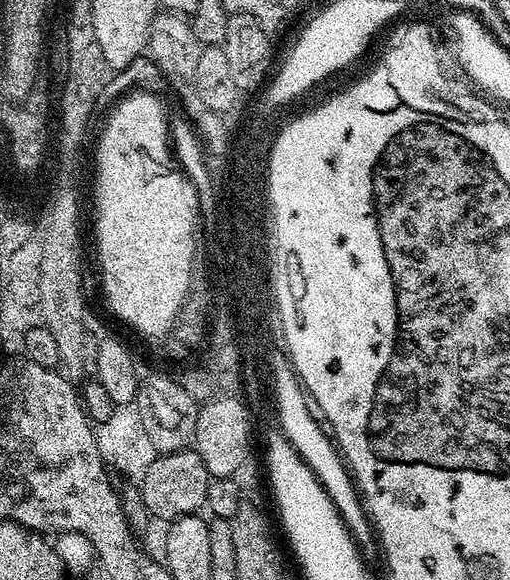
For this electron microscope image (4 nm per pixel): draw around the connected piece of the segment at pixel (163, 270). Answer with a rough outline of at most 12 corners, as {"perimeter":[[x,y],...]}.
{"perimeter":[[158,101],[96,141],[111,311],[159,335],[186,289],[194,189]]}

